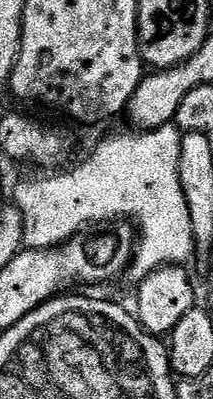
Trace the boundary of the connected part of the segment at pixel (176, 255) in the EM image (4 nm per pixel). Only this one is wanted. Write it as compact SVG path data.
M173 123L159 129L129 132L118 133L115 137L100 142L95 147L94 154L83 165L78 165L67 173L58 173L55 177L48 178L43 189L23 191L20 208L22 222L26 228L24 241L29 248L61 247L71 238L79 236L91 227L114 223L119 219L132 219L138 238L134 260L128 270L129 276L141 279L158 269L165 268L166 265L185 266L186 260L190 256L191 258L195 256L192 218L189 215L188 200L185 198L180 179L183 134Z

